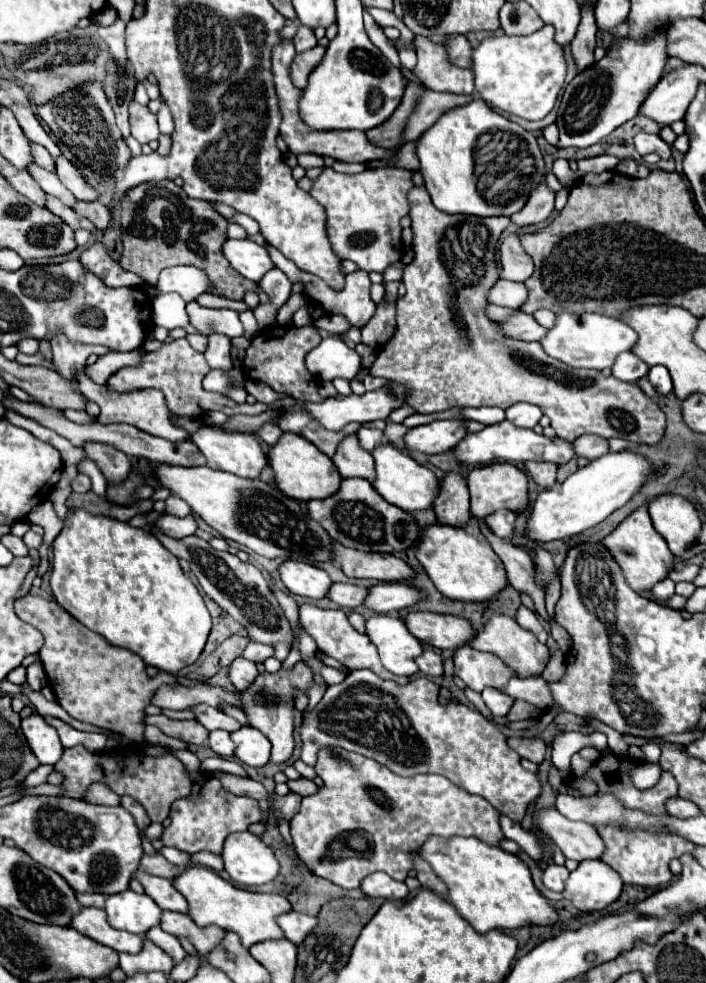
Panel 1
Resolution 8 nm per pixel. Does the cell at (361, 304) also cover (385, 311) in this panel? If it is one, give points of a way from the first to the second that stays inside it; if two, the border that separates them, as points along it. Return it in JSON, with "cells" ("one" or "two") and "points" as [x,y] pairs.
{"cells":"two","points":[[361,329],[363,329],[363,327],[370,321],[370,318],[374,316],[374,314],[376,313],[377,305]]}

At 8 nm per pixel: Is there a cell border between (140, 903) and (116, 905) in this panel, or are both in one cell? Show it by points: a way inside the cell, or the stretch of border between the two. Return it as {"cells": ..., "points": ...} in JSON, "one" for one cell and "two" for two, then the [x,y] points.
{"cells":"one","points":[[128,904]]}

